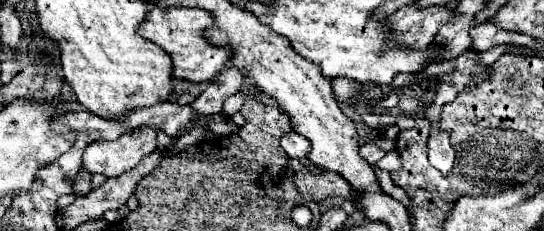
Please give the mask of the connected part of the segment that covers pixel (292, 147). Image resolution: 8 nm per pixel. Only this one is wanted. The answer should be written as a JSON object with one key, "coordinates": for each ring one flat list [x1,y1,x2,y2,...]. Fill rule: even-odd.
{"coordinates":[[290,133,290,135,282,137,280,145,292,159,306,159,308,149,310,149,308,139,304,139,304,135,300,135,300,133]]}

